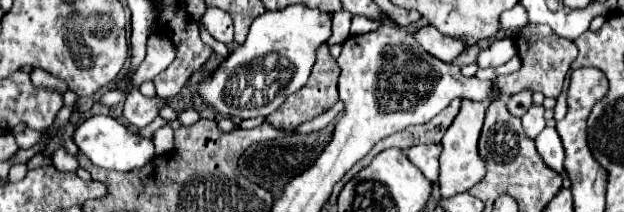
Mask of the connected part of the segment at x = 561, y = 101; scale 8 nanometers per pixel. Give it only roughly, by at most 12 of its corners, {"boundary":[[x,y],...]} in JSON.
{"boundary":[[570,74],[564,80],[562,92],[556,99],[554,119],[560,121],[567,113],[567,91]]}

